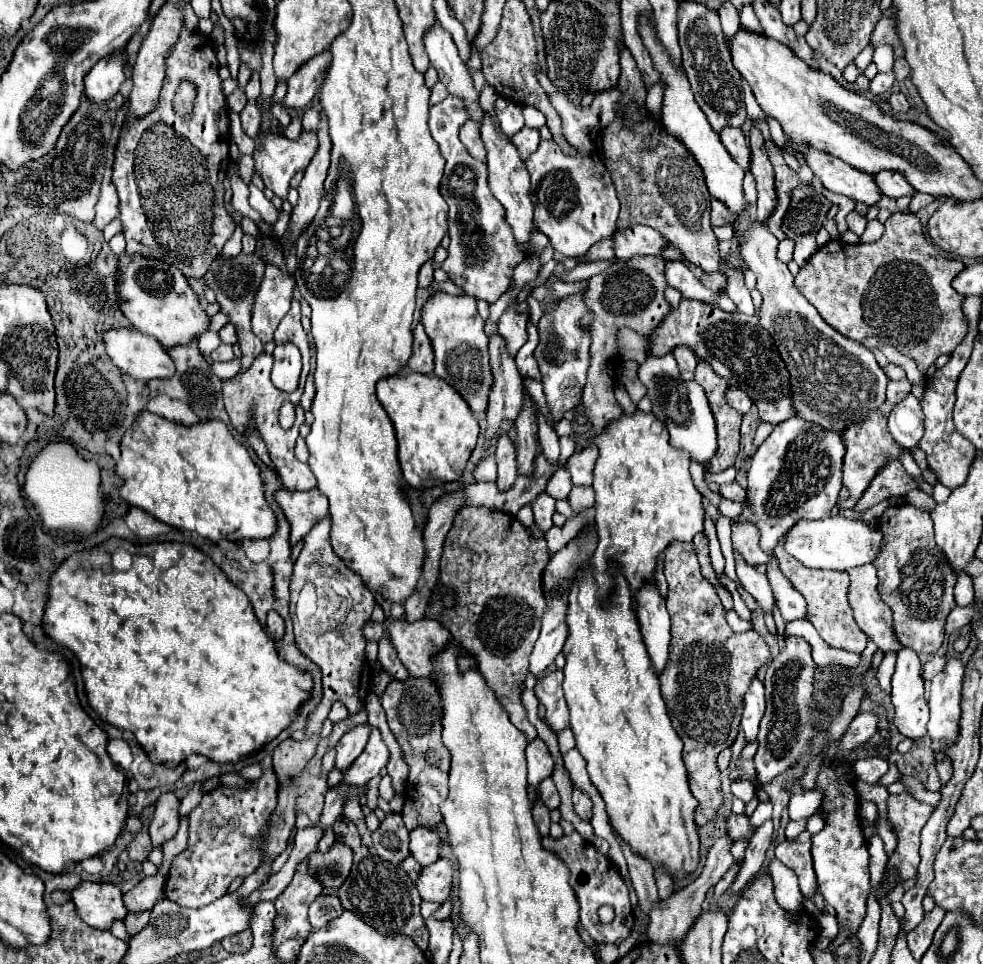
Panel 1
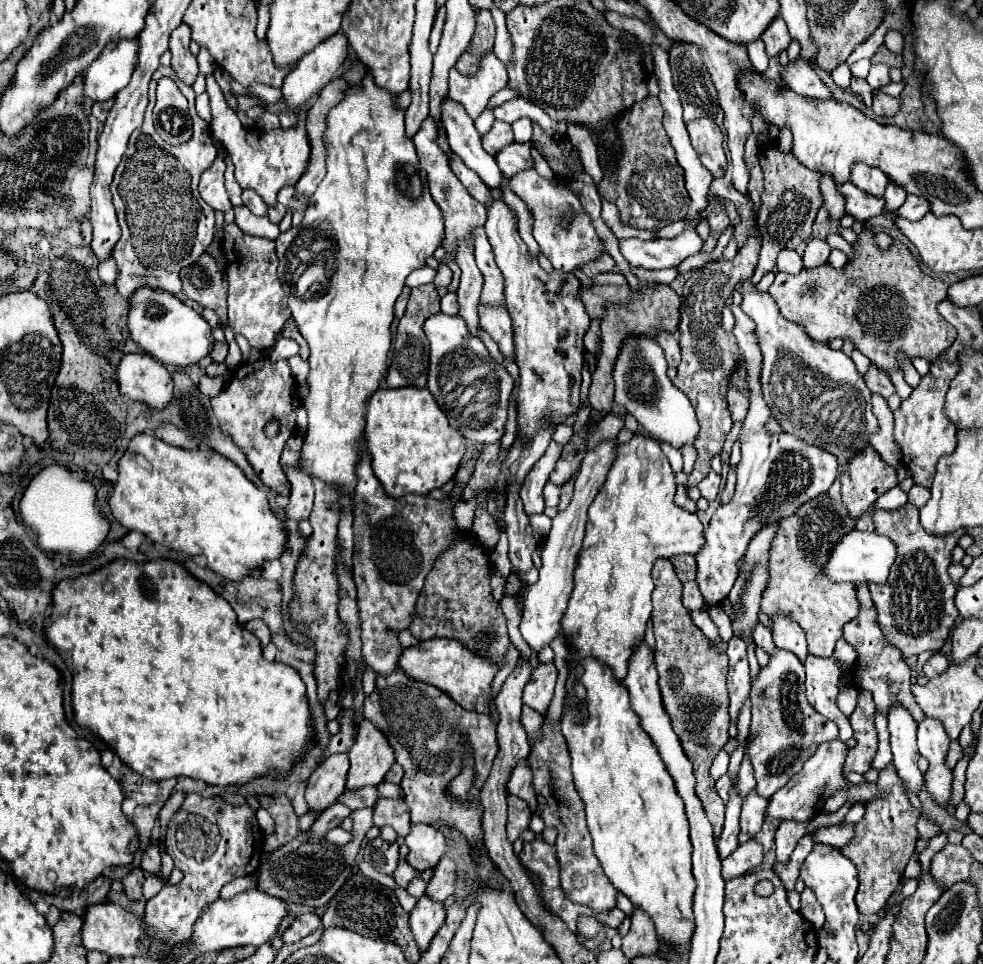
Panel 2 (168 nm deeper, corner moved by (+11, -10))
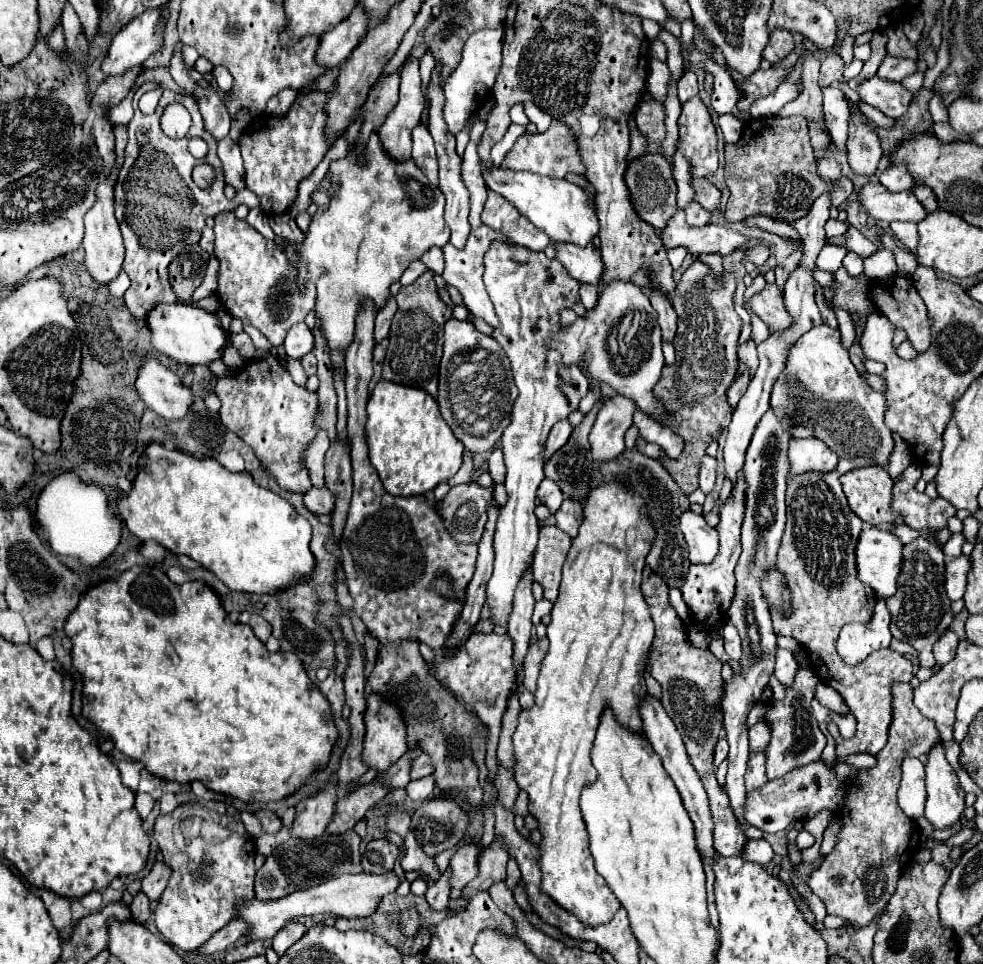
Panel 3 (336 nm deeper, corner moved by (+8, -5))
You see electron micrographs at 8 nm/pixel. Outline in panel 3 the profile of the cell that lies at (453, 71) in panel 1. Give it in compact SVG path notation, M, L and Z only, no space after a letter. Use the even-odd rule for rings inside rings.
M492 165L492 169L484 175L484 181L488 189L510 201L520 211L520 215L532 221L554 243L574 243L586 247L598 235L600 225L588 193L566 179L552 179L528 171L504 171Z

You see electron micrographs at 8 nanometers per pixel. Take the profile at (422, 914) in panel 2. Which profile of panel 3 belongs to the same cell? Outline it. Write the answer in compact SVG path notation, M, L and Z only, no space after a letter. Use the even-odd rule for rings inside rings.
M446 869L442 873L442 877L436 883L428 885L426 891L426 901L434 911L444 911L448 907L448 899L450 899L450 869Z

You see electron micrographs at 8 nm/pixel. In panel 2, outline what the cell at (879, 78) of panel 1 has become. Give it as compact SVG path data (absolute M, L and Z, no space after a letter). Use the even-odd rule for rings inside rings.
M875 64L875 66L871 68L869 76L867 76L867 82L871 84L873 90L889 84L889 66L885 66L885 64Z

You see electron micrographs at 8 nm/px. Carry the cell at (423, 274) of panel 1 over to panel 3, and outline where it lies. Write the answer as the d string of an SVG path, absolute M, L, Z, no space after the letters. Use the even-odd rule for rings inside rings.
M390 297L388 303L386 303L386 305L380 309L380 313L376 315L376 325L374 325L374 341L376 341L376 343L380 343L380 341L388 335L388 331L390 331L390 321L392 321L394 313L396 313L396 299Z

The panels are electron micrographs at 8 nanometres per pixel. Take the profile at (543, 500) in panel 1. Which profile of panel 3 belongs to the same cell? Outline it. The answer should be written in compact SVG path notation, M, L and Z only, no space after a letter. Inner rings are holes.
M562 419L560 423L556 423L548 435L548 441L546 441L546 451L544 451L544 457L550 459L570 437L572 433L572 425L568 419Z

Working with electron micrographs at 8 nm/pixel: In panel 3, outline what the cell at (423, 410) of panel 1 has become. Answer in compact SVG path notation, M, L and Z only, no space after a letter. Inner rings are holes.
M380 379L374 387L374 391L370 393L366 413L368 413L366 443L368 443L370 463L378 471L380 481L388 493L400 495L400 497L424 495L424 493L432 491L438 483L454 477L456 471L460 469L464 445L454 437L452 429L444 423L440 409L438 409L438 403L428 393L424 393L422 389Z

